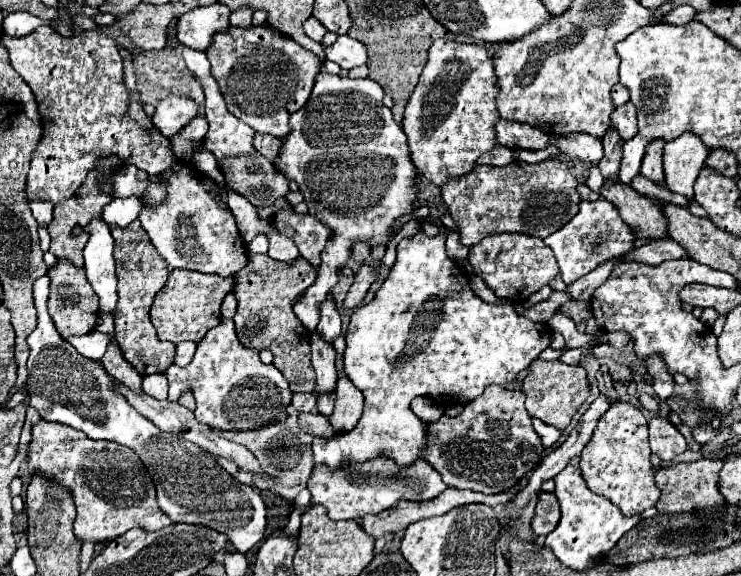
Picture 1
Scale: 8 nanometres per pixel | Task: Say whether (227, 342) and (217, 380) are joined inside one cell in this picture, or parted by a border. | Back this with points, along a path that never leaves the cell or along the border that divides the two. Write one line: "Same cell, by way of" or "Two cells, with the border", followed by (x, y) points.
Same cell, by way of (217, 358)

